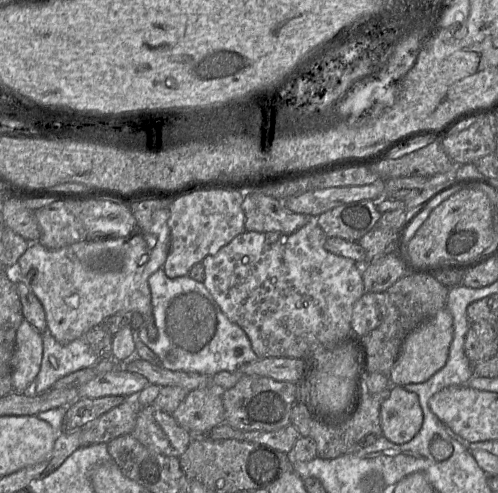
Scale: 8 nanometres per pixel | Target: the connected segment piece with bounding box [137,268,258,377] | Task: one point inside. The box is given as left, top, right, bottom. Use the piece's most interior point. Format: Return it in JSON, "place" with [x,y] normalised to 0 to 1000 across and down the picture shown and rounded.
{"place":[390,682]}

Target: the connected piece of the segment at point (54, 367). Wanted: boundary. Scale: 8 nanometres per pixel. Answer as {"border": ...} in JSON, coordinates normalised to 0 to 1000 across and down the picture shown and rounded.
{"border":[[[94,671],[84,677],[86,718],[80,751],[60,797],[86,799],[100,791],[116,769],[199,734],[169,686],[122,698]]]}

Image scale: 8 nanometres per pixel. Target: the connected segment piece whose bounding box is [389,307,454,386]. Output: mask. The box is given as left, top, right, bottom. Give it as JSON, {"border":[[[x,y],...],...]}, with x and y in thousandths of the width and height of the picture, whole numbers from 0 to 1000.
{"border":[[[896,623],[847,653],[813,686],[781,759],[783,777],[811,783],[861,771],[894,742],[910,677],[910,643]]]}

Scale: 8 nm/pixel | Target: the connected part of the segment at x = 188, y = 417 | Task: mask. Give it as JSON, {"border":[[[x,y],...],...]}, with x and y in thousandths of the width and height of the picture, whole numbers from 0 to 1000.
{"border":[[[418,785],[378,795],[345,836],[351,854],[384,880],[410,880],[450,856],[444,793]]]}

